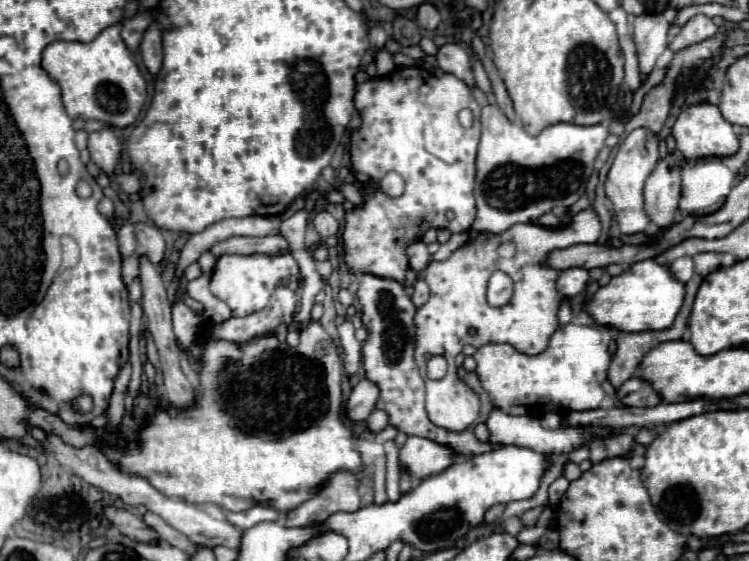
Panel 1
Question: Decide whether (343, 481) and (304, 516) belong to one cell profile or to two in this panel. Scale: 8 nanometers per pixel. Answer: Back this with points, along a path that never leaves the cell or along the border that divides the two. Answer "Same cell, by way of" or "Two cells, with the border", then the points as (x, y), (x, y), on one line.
Same cell, by way of (327, 501)

